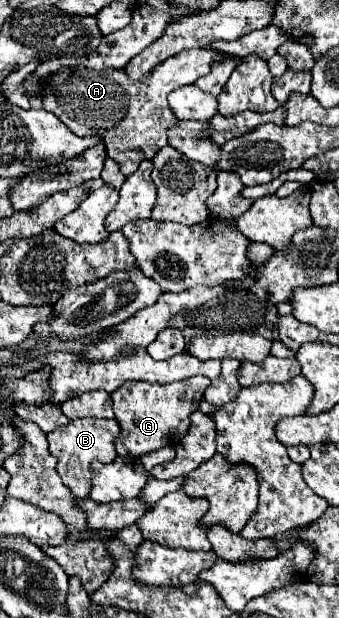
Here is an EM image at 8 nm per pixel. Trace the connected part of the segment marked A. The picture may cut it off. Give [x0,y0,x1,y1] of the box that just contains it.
[42,49,226,175]

